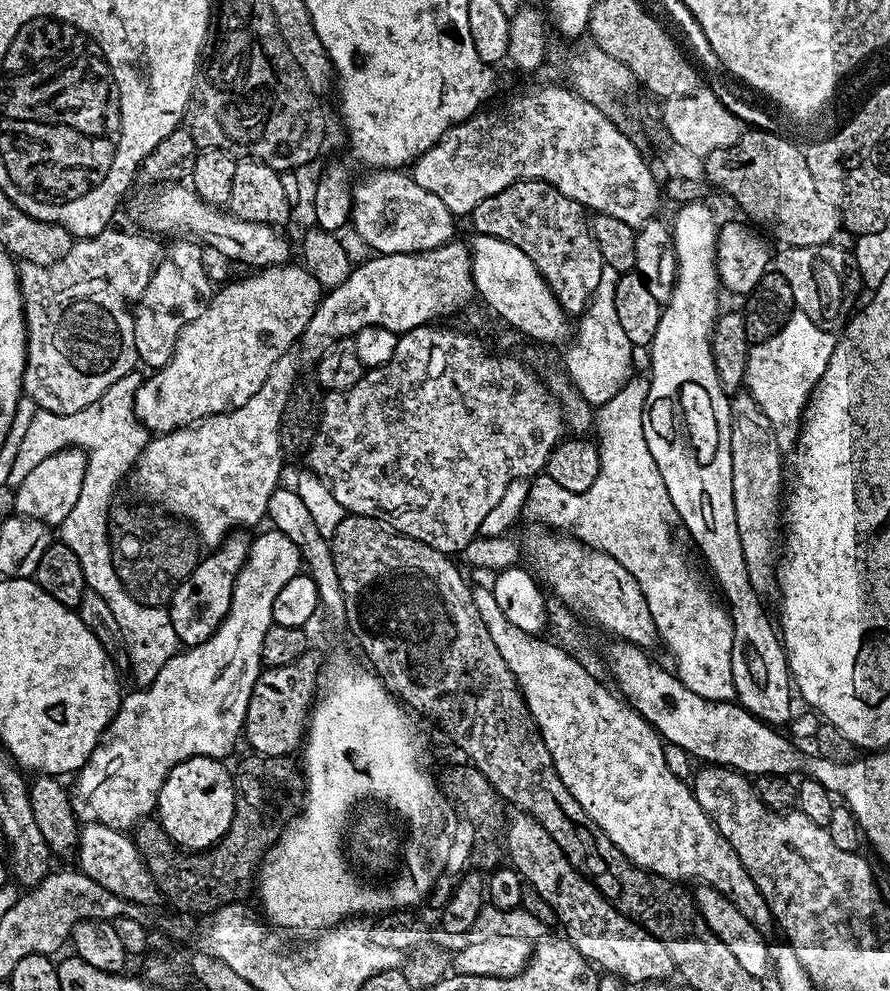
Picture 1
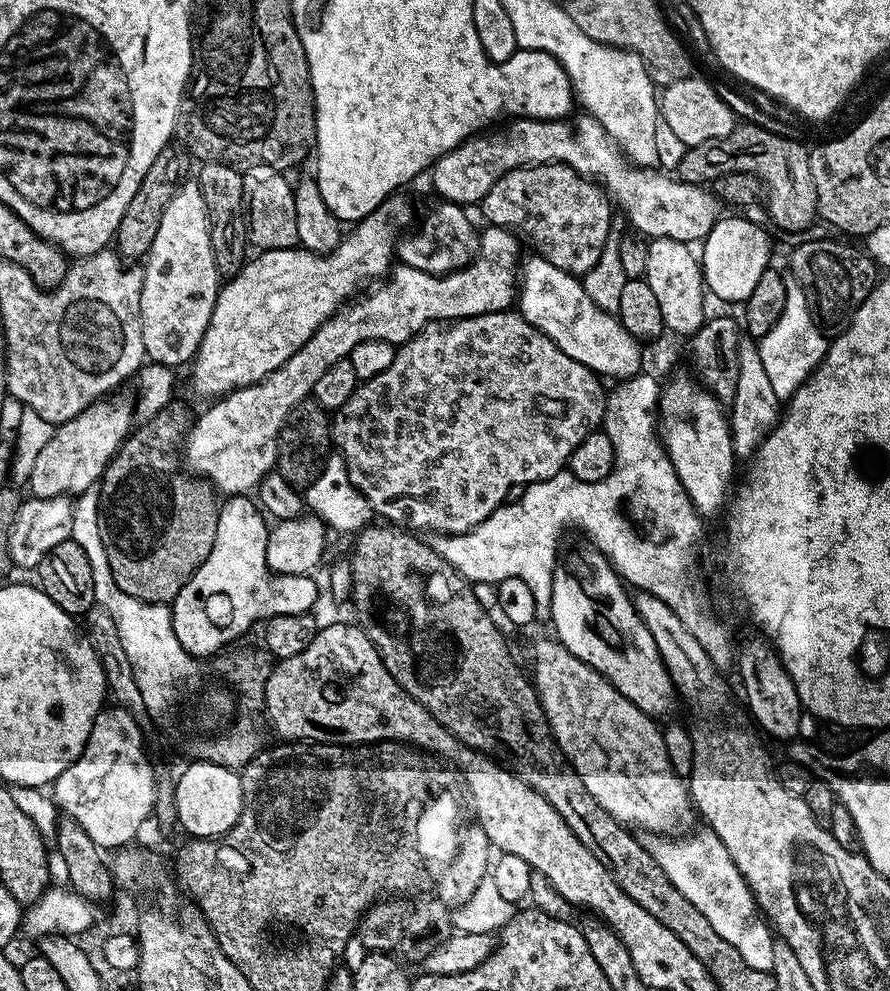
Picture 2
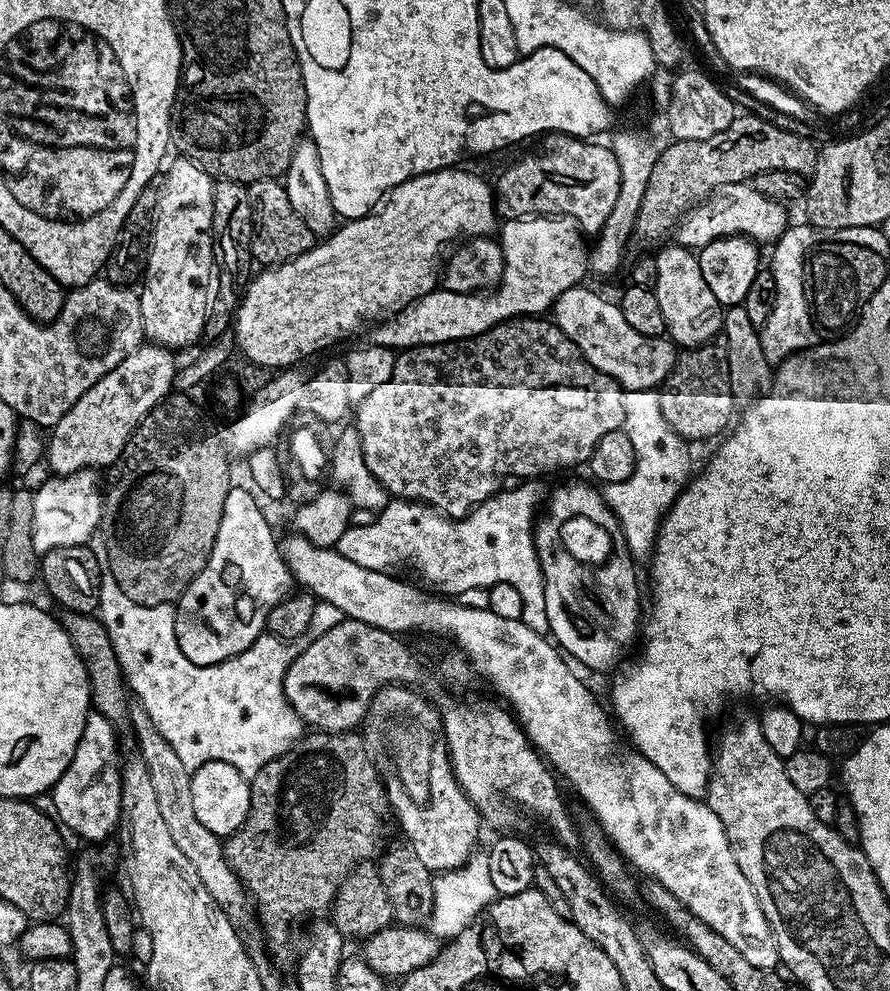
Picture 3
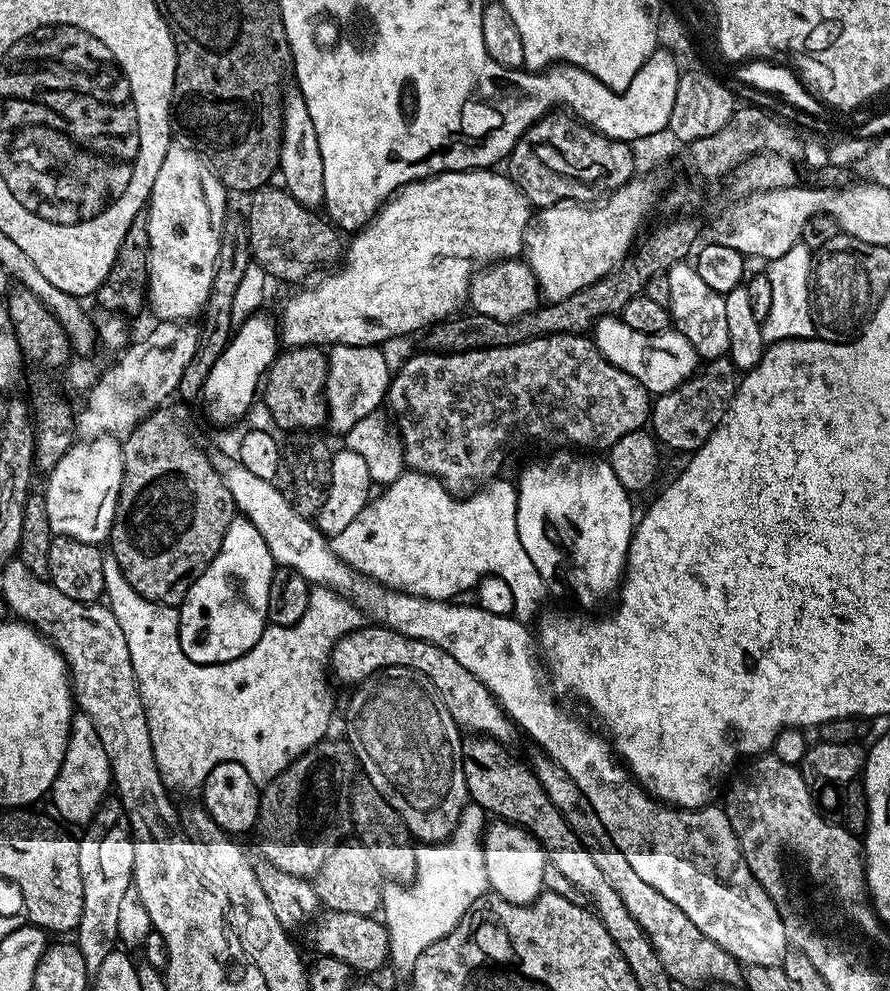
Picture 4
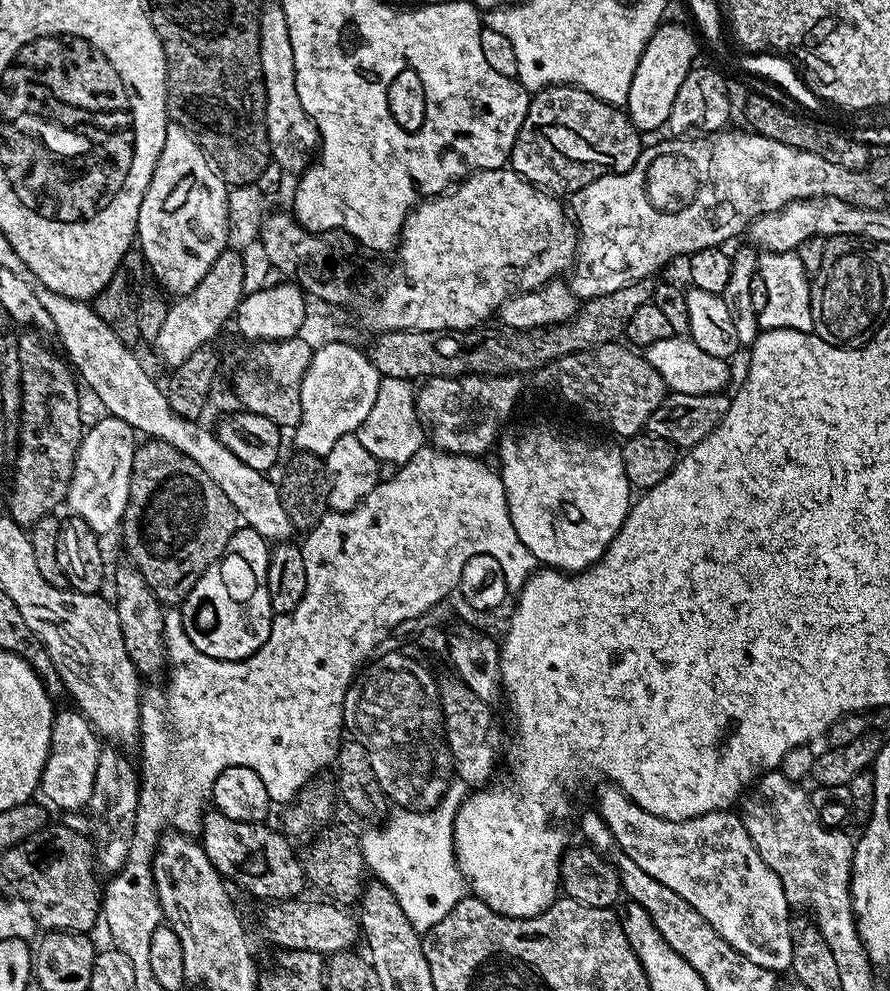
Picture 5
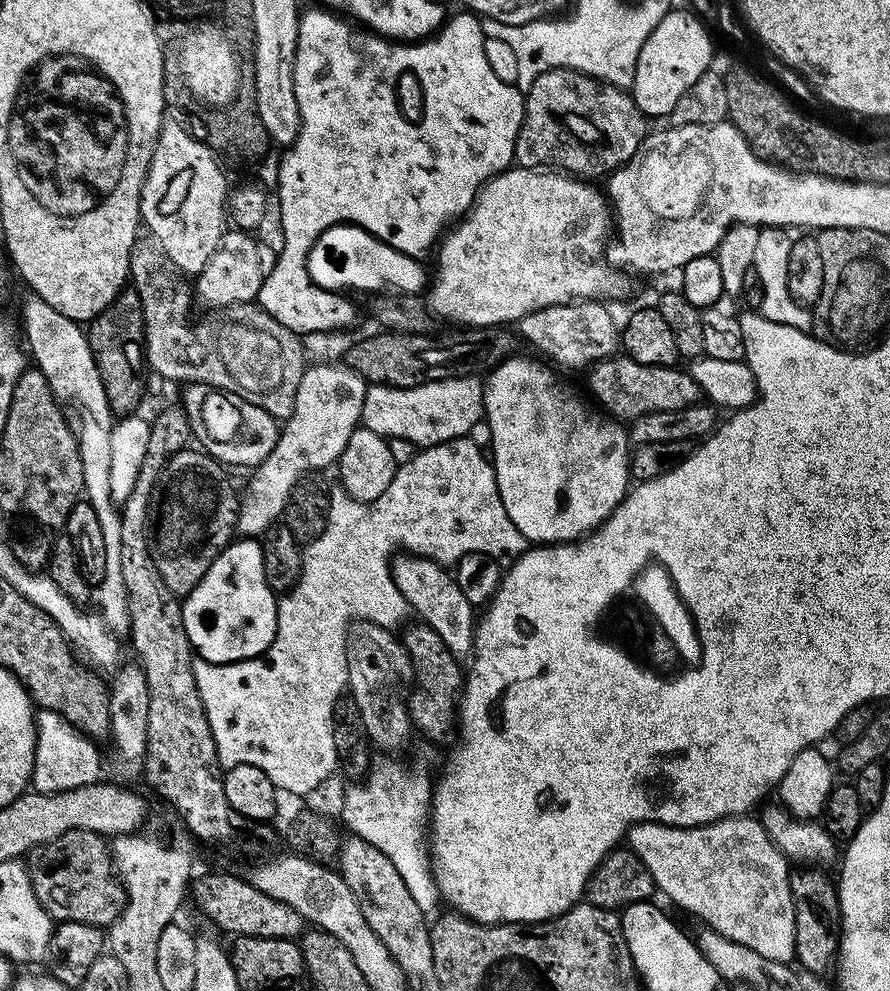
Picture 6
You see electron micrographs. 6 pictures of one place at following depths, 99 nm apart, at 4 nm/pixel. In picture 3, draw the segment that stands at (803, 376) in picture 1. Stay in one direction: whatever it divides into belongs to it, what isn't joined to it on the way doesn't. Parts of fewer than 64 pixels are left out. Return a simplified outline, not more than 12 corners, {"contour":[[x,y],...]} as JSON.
{"contour":[[807,222],[785,227],[770,271],[774,310],[760,329],[776,366],[813,347],[814,317],[804,287],[817,247]]}

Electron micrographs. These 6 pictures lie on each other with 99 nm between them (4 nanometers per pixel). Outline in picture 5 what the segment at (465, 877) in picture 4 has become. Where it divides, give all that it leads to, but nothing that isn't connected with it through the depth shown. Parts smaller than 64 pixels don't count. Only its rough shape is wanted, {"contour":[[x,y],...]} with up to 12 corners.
{"contour":[[453,777],[427,810],[393,809],[359,835],[367,871],[427,932],[466,894]]}

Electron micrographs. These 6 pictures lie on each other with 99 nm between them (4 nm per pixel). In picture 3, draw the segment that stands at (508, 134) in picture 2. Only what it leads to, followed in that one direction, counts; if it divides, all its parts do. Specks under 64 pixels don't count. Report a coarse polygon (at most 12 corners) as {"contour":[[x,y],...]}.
{"contour":[[751,183],[723,184],[674,229],[693,250],[724,236],[779,240],[783,203]]}

